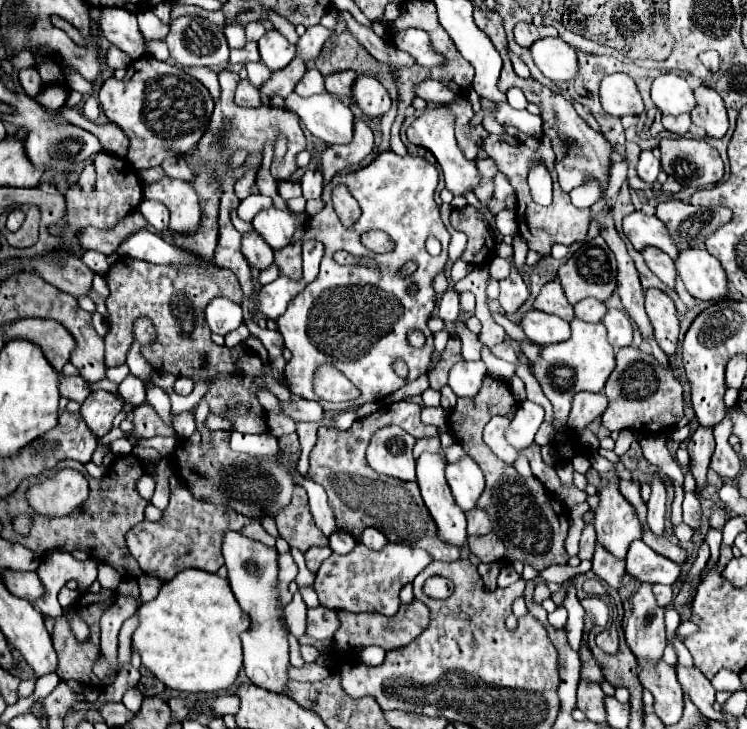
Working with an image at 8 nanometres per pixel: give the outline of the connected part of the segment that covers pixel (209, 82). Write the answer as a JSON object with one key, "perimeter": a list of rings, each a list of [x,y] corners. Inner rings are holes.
{"perimeter":[[[195,67],[195,69],[185,69],[187,73],[191,73],[195,79],[199,79],[207,89],[209,93],[213,95],[213,99],[217,101],[219,97],[219,83],[217,83],[217,73],[213,69],[207,69],[207,67]]]}

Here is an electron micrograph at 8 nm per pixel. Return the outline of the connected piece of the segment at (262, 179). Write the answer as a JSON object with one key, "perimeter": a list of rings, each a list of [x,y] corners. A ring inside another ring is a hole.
{"perimeter":[[[266,143],[261,169],[257,173],[256,186],[258,187],[260,194],[269,196],[273,199],[274,207],[290,211],[283,198],[279,198],[277,190],[277,182],[270,173],[270,167],[273,160],[273,145]]]}

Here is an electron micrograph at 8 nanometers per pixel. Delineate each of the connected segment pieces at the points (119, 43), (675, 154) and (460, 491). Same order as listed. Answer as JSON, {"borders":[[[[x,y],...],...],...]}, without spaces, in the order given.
{"borders":[[[[119,7],[103,9],[99,29],[103,35],[131,59],[145,55],[145,39],[137,27],[137,17]]],[[[661,139],[661,167],[685,187],[707,187],[723,179],[725,167],[719,151],[705,141]]],[[[465,455],[455,463],[447,463],[445,477],[457,505],[463,511],[473,509],[479,495],[483,493],[483,483],[485,483],[479,465],[469,455]]]]}

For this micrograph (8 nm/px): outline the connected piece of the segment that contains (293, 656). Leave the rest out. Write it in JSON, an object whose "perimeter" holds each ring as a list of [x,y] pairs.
{"perimeter":[[[289,633],[289,647],[291,647],[291,651],[289,651],[289,661],[291,661],[291,665],[301,667],[305,661],[303,661],[303,657],[301,657],[301,653],[299,653],[299,643],[297,643],[297,639],[295,639],[293,633]]]}

